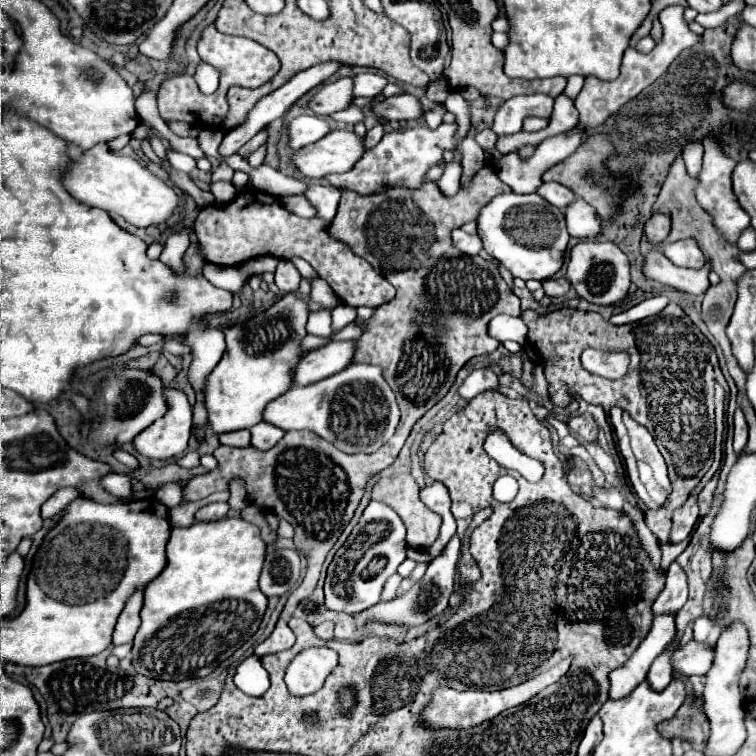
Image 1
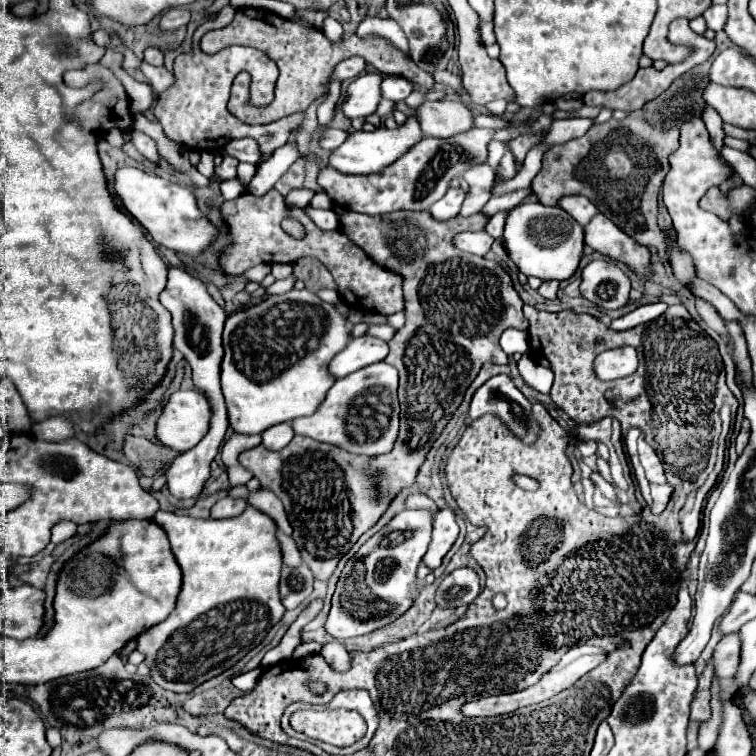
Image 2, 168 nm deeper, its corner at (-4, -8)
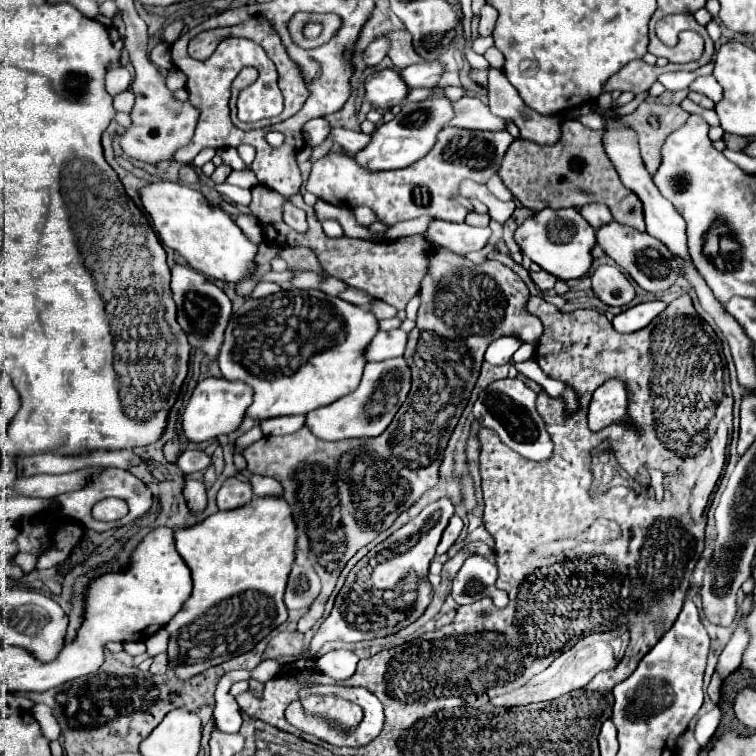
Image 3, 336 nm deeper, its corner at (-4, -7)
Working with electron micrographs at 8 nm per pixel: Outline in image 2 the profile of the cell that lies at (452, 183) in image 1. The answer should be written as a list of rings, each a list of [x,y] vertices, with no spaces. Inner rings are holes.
[[[449,189],[443,199],[439,199],[431,209],[431,217],[437,219],[437,221],[447,221],[451,217],[457,217],[459,215],[459,209],[461,209],[461,203],[465,199],[465,193],[461,189]]]

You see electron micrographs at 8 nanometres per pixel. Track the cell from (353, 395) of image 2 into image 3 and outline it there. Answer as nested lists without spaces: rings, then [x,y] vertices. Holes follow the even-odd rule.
[[[403,358],[367,362],[359,386],[351,394],[341,396],[339,400],[309,412],[305,426],[317,438],[327,440],[327,442],[347,440],[347,438],[375,438],[377,434],[383,434],[385,428],[391,424],[401,402],[405,402],[405,398],[407,398],[409,386],[411,386],[409,368]]]

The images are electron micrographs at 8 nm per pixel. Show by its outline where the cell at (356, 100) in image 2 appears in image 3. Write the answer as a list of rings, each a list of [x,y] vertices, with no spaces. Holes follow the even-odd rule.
[[[375,70],[365,80],[365,96],[363,100],[369,102],[373,108],[389,110],[395,104],[401,104],[407,96],[407,86],[401,82],[399,72],[395,70]]]

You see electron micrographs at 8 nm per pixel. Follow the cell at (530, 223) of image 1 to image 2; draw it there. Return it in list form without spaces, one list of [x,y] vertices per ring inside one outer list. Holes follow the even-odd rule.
[[[541,203],[517,205],[509,211],[503,245],[511,259],[517,263],[519,271],[525,275],[535,275],[539,279],[569,279],[583,257],[583,227],[561,207],[547,207]]]

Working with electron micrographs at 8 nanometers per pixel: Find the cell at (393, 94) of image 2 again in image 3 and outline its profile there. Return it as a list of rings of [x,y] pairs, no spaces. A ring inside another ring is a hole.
[[[435,60],[435,62],[413,64],[405,70],[401,70],[399,76],[409,88],[433,88],[433,86],[437,86],[441,72],[443,72],[443,66]]]

